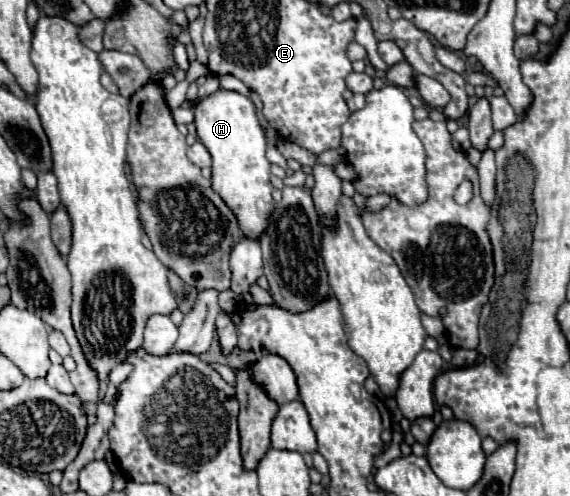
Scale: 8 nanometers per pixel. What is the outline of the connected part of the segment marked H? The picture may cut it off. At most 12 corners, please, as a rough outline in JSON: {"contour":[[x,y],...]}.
{"contour":[[220,88],[198,102],[212,188],[258,238],[274,200],[254,102]]}

